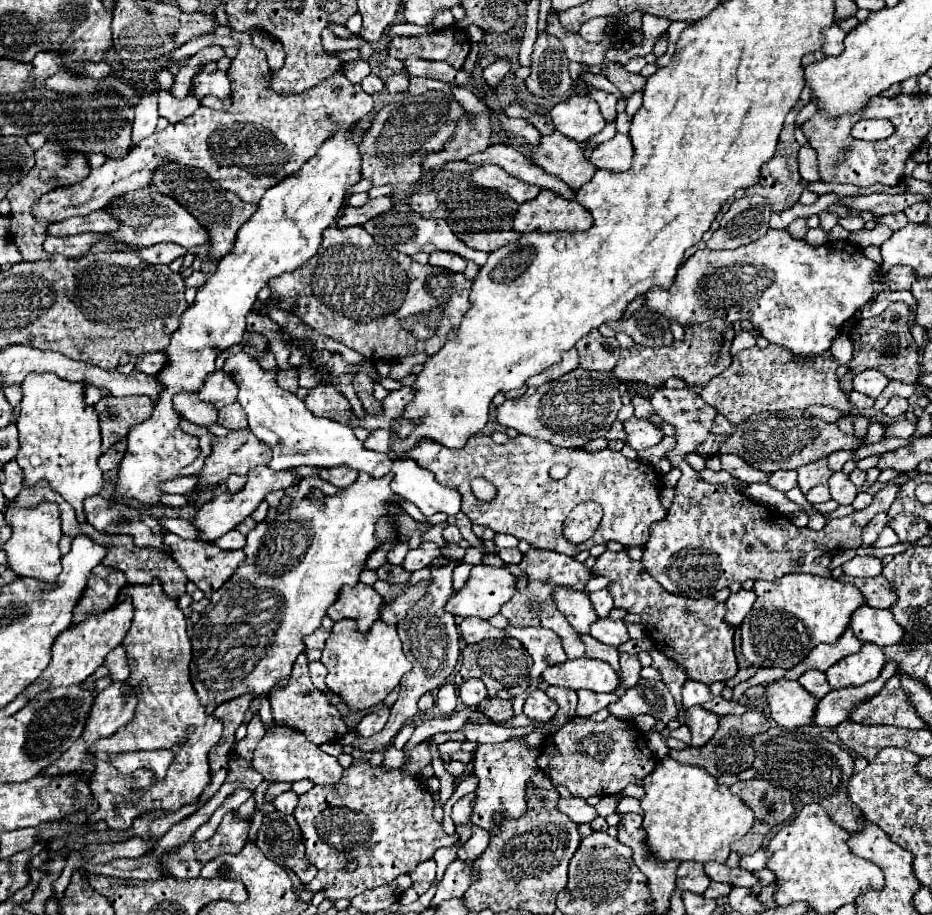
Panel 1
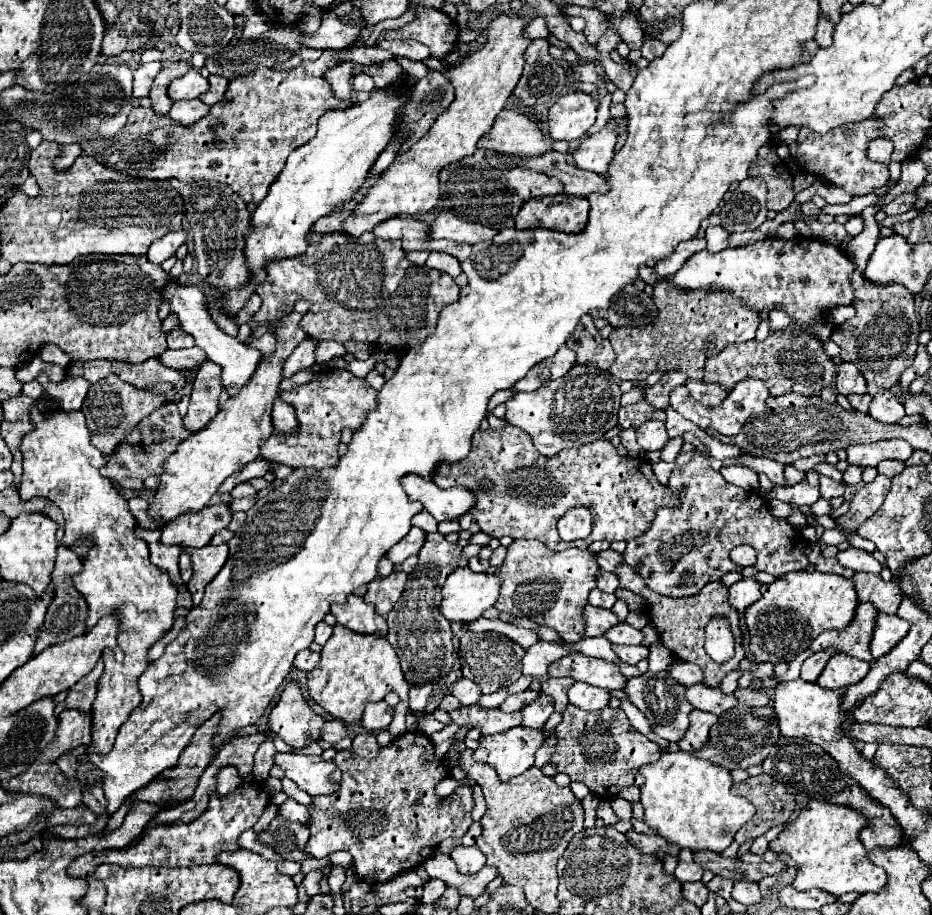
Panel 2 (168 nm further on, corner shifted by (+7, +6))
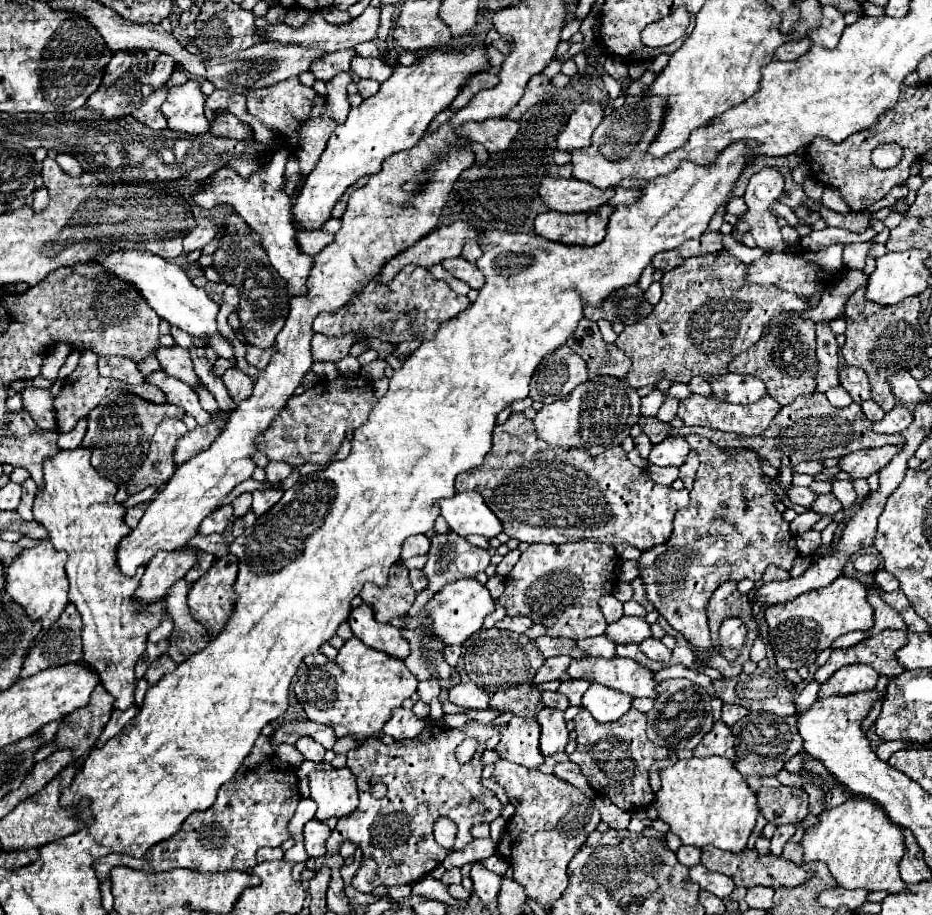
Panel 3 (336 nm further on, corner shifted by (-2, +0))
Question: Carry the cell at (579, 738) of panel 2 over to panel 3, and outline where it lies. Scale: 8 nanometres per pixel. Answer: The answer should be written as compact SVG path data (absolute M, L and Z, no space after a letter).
M585 708L575 716L577 750L569 754L569 760L577 762L583 776L589 780L591 788L611 800L623 810L639 810L653 800L653 790L649 786L649 768L665 758L669 750L655 746L645 734L647 716L639 710L629 710L623 718L607 724L599 724Z

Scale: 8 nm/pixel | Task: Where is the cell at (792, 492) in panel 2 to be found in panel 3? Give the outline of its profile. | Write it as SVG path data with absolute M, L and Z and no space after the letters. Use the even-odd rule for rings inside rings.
M829 492L829 494L825 494L825 496L817 496L817 500L811 504L811 508L813 508L815 512L819 512L819 514L835 514L835 512L841 510L841 502ZM819 500L821 500L821 502L825 500L825 504L819 504Z

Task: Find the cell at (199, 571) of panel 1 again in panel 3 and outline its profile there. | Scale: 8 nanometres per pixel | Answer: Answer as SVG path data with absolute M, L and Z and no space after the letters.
M233 554L217 558L213 566L191 584L188 592L188 604L195 620L217 634L225 620L231 614L235 596L231 586L237 578L237 562Z

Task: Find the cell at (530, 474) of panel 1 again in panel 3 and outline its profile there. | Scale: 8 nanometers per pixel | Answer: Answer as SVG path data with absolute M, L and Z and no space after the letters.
M511 414L503 424L493 430L493 446L483 464L471 472L459 474L455 490L479 492L487 506L503 522L503 532L509 538L537 544L567 544L567 542L603 542L603 544L631 544L639 550L647 550L655 544L667 542L673 530L673 516L679 508L689 504L689 490L675 490L671 486L657 484L649 478L647 470L633 466L621 446L613 446L599 456L589 456L579 448L559 448L545 444L533 428L533 422L523 414Z

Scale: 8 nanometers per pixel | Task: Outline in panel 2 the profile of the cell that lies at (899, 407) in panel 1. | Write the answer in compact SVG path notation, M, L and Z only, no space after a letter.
M890 390L878 392L870 404L868 414L878 422L900 422L904 414L904 406L898 396L894 396Z

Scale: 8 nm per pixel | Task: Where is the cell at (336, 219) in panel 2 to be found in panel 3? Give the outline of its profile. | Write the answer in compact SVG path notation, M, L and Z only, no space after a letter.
M315 230L315 232L299 232L299 248L303 252L307 252L309 256L319 254L329 242L331 242L333 234L325 232L325 230Z

